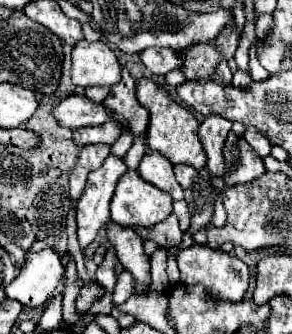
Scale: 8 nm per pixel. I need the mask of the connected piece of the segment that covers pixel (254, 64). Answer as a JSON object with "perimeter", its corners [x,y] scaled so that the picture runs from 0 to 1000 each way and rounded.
{"perimeter":[[[873,135],[860,141],[860,177],[853,177],[853,219],[866,231],[866,243],[914,243],[921,237],[921,219],[887,195],[887,183],[866,171],[866,147]]]}

